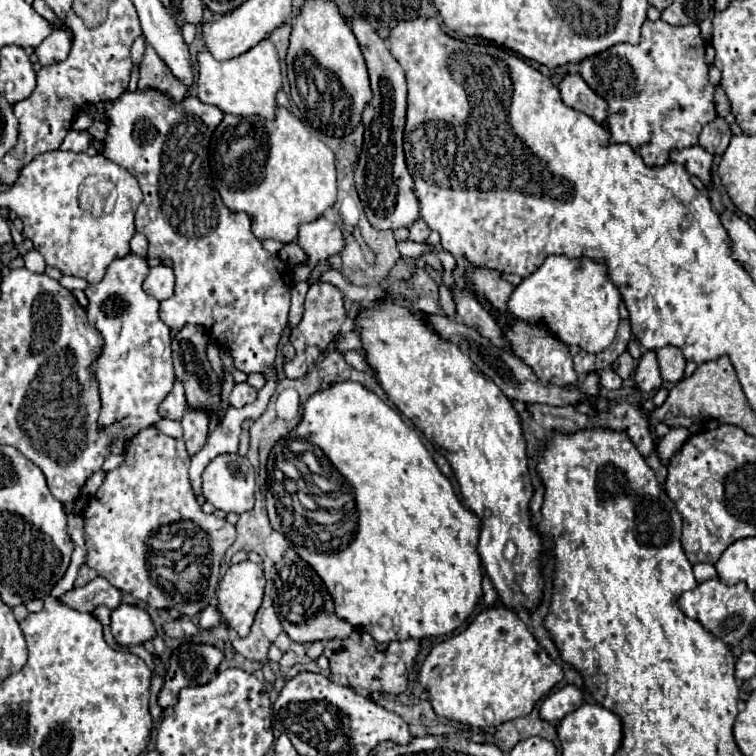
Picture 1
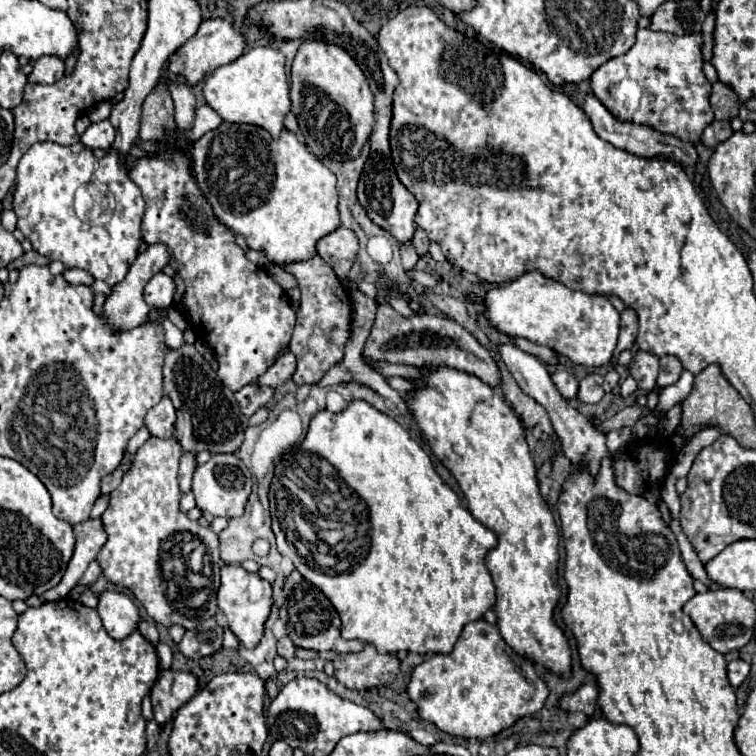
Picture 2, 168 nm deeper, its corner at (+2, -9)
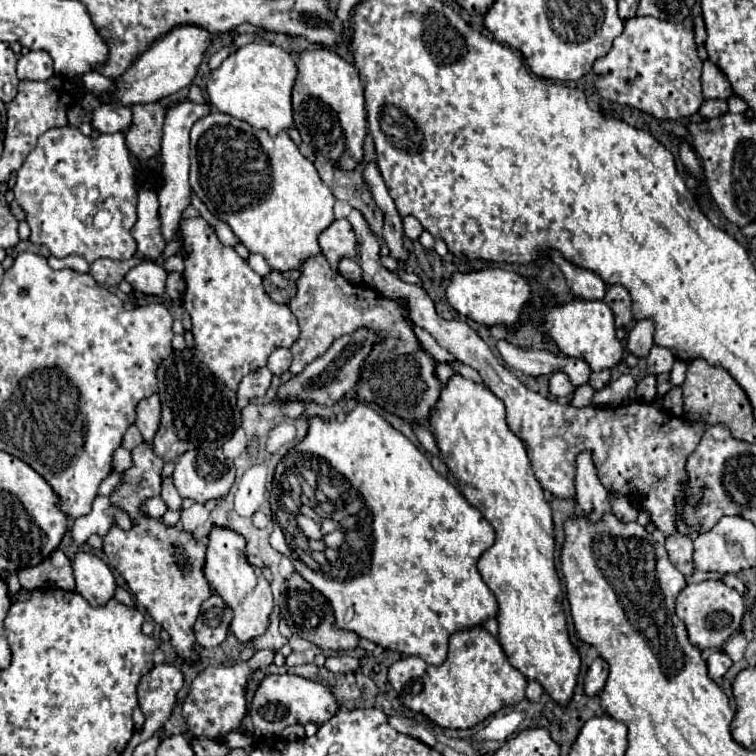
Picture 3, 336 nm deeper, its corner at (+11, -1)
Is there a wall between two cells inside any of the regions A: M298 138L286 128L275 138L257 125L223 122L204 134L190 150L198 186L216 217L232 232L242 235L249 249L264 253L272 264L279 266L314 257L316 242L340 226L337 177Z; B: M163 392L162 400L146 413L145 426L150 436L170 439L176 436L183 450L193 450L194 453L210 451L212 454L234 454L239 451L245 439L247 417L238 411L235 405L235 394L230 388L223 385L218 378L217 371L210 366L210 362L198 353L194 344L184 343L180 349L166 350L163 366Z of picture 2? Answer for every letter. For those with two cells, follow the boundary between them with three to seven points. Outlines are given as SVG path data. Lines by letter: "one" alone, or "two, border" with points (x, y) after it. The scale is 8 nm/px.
A: one
B: two, border (165, 395), (176, 409), (176, 424), (174, 426), (174, 433), (176, 435)

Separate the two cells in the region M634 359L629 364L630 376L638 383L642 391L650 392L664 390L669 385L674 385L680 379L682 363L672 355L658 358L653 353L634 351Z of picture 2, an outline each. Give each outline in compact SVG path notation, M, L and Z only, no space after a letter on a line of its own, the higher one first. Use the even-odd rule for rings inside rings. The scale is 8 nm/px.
M634 351L634 359L629 364L630 376L638 383L642 391L657 391L657 377L659 372L659 358L653 353Z
M672 355L659 358L659 372L657 377L657 391L664 390L669 385L674 385L683 373L682 363Z

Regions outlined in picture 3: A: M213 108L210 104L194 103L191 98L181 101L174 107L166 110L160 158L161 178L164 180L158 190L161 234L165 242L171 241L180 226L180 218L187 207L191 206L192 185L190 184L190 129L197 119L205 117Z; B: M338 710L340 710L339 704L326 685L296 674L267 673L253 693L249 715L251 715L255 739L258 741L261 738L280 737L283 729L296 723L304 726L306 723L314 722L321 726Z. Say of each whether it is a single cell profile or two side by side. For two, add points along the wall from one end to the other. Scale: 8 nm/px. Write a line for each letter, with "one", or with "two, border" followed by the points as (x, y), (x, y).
A: one
B: one

